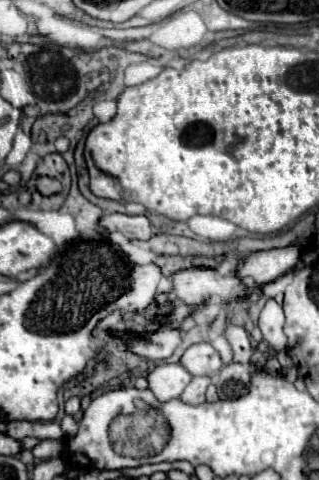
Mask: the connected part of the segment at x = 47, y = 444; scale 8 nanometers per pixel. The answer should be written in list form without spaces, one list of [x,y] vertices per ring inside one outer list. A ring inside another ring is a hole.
[[[43,440],[31,452],[33,452],[35,458],[47,460],[47,458],[57,458],[61,454],[61,448],[63,448],[63,444],[57,442],[57,440]]]

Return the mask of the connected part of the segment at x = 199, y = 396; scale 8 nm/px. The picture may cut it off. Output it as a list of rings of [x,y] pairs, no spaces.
[[[195,376],[189,386],[185,388],[185,392],[181,394],[181,400],[187,402],[187,404],[201,404],[205,400],[205,390],[207,386],[211,384],[213,380],[211,378],[205,378],[205,376]]]

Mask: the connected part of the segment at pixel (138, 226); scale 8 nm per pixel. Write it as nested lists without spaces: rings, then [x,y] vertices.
[[[105,214],[101,226],[109,232],[119,230],[129,240],[147,240],[153,236],[153,224],[147,216],[129,216],[129,214]]]

